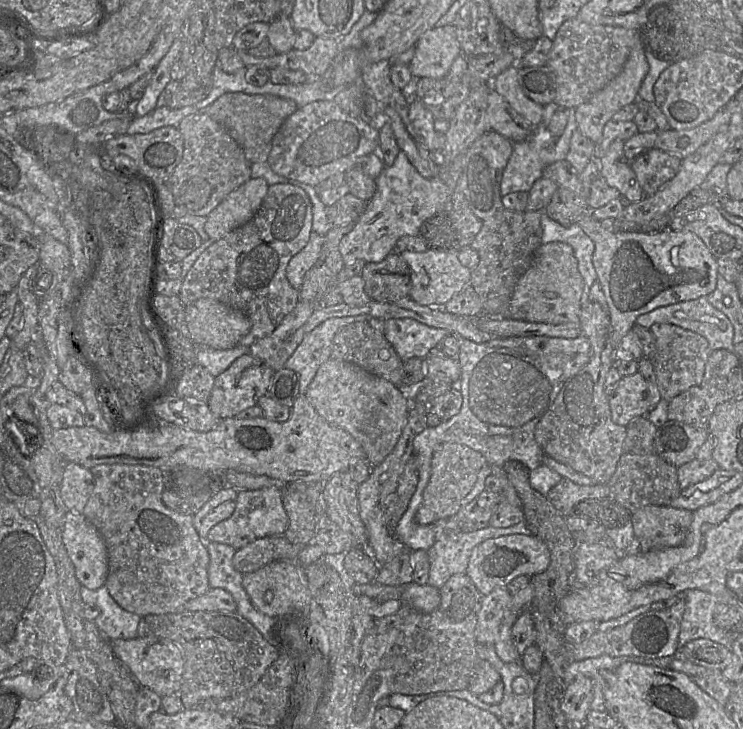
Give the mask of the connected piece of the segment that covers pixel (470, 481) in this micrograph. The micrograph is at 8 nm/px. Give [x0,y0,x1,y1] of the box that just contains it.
[415,442,487,525]

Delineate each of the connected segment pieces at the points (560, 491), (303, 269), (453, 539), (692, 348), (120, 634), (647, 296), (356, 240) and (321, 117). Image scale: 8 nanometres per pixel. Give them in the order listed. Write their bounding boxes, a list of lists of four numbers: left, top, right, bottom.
[[547,479,610,517],[286,231,324,289],[427,520,532,589],[649,323,711,401],[80,585,142,639],[577,215,717,350],[339,150,454,265],[268,100,378,187]]

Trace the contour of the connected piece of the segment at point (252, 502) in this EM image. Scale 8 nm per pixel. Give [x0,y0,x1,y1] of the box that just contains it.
[206,486,288,550]

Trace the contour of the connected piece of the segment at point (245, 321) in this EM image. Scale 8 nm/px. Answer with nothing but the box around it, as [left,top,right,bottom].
[184,299,251,349]

